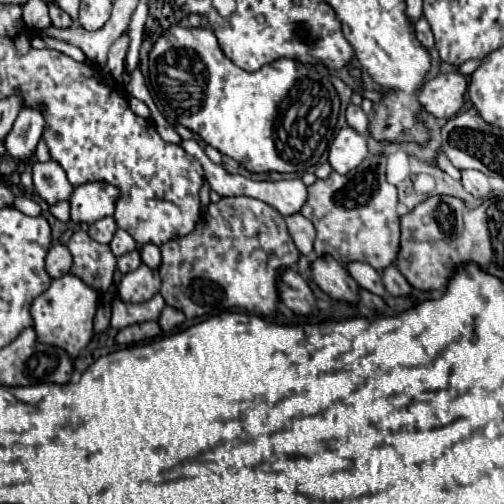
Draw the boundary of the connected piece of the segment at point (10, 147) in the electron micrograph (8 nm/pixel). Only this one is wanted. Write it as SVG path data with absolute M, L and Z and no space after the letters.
M23 108L19 112L15 124L13 124L11 134L5 140L7 152L15 160L19 160L23 164L29 164L35 158L35 148L41 140L43 126L45 126L45 120L43 120L43 114L39 110Z

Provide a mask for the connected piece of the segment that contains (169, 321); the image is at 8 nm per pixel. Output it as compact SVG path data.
M165 306L161 316L159 316L159 326L163 328L163 332L171 332L177 326L181 326L185 322L185 314L181 310L175 310L173 306Z

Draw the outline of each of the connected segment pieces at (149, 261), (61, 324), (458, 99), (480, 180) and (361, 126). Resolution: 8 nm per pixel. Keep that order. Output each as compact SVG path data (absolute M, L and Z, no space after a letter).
M145 244L139 248L141 252L141 258L143 258L143 264L147 264L149 268L157 270L159 268L159 262L161 262L161 254L159 254L159 246L155 244Z
M65 274L55 278L47 292L43 292L31 304L31 316L35 320L33 328L37 332L37 340L45 344L57 344L59 348L67 350L71 356L77 356L93 338L93 318L99 304L99 292L91 290L81 278L75 274Z
M445 72L433 80L427 80L419 102L425 112L437 118L453 118L465 106L465 92L467 92L467 76L461 72Z
M463 170L461 176L463 176L465 190L469 194L473 194L475 198L489 198L491 196L493 188L489 184L489 178L483 172L479 172L479 170Z
M349 104L347 108L347 124L357 130L359 134L367 134L367 114L361 110L361 106Z

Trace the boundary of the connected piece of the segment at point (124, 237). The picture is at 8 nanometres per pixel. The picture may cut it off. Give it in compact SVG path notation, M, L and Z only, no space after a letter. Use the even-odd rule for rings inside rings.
M119 228L115 232L115 236L113 236L113 240L111 240L109 246L111 246L111 250L113 250L115 256L123 256L123 254L135 250L137 248L137 242L135 242L135 238L127 230L121 230Z

